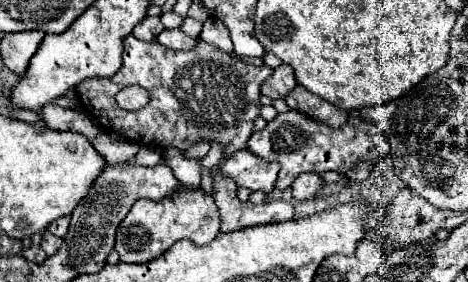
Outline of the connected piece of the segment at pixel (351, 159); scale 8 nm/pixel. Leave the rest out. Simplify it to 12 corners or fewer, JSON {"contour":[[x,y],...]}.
{"contour":[[298,110],[252,132],[248,148],[282,166],[302,172],[376,164],[388,140],[360,110],[340,128]]}

